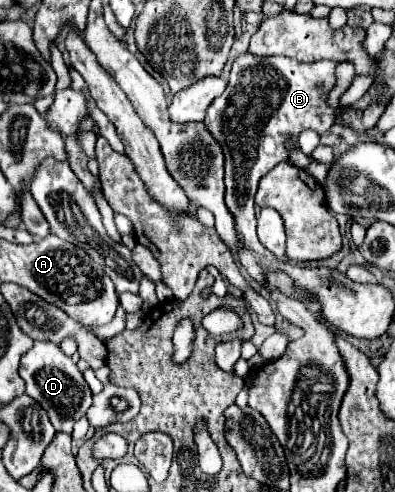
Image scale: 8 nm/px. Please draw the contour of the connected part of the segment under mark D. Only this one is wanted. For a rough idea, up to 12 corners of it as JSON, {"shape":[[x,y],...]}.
{"shape":[[54,343],[20,361],[26,393],[56,431],[92,403],[80,369]]}

